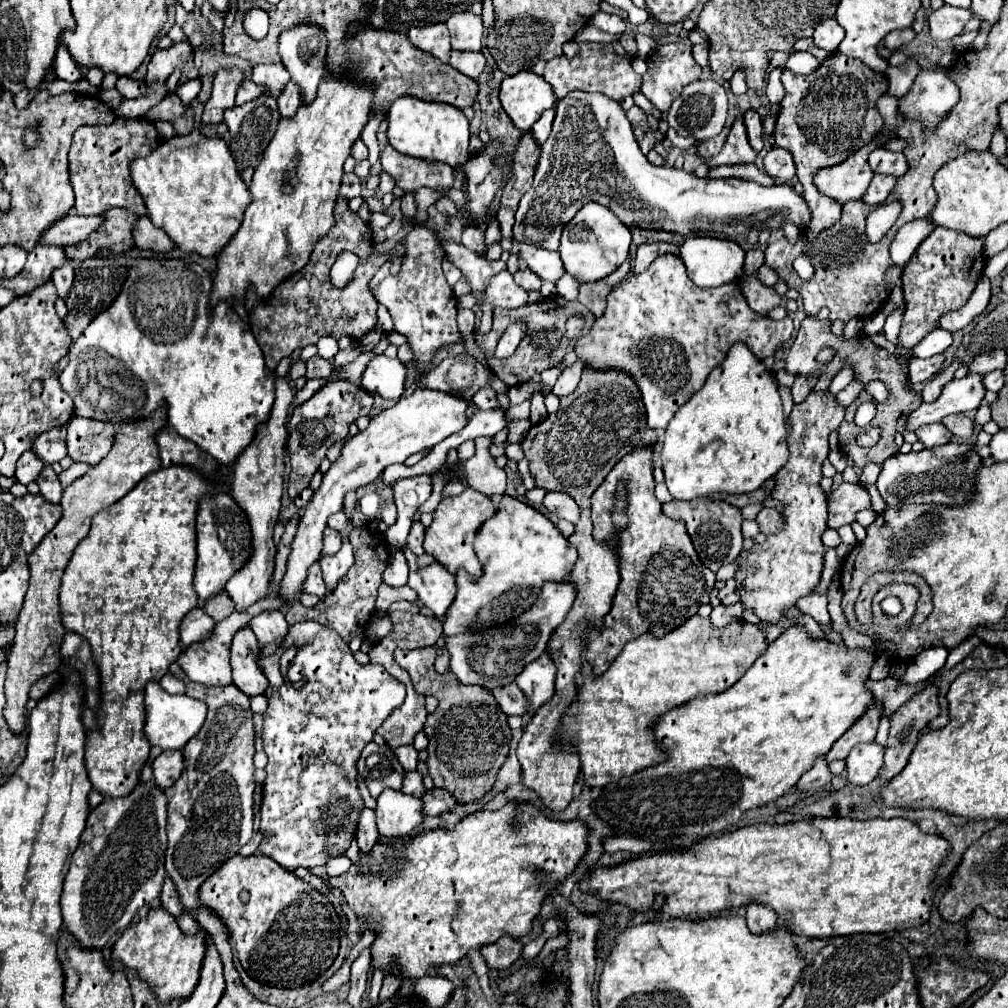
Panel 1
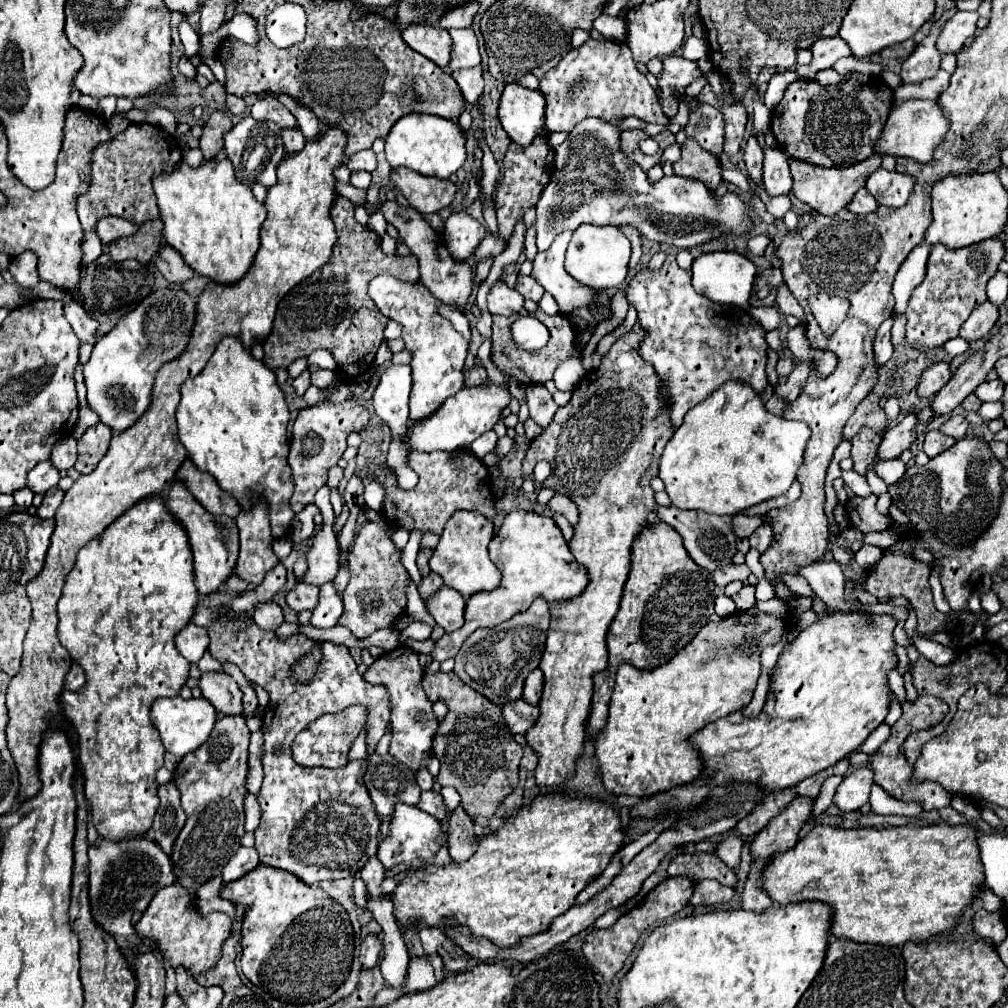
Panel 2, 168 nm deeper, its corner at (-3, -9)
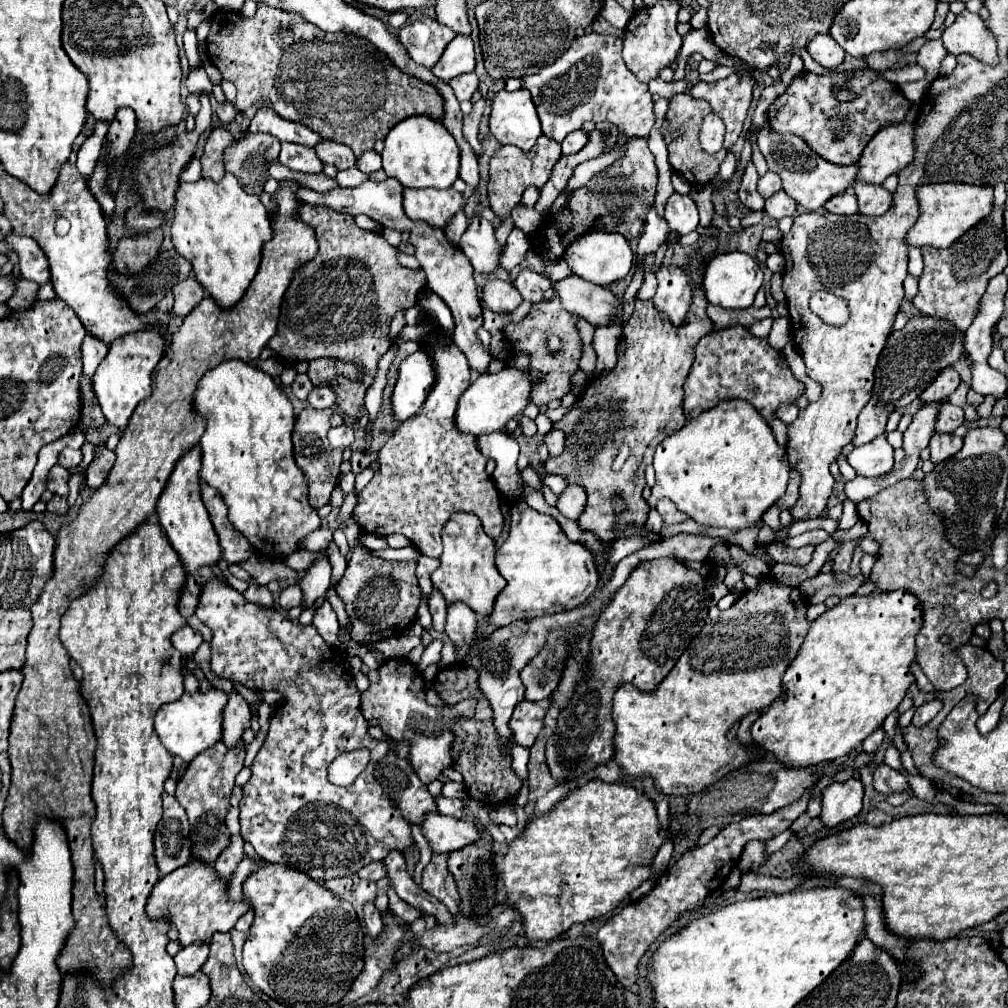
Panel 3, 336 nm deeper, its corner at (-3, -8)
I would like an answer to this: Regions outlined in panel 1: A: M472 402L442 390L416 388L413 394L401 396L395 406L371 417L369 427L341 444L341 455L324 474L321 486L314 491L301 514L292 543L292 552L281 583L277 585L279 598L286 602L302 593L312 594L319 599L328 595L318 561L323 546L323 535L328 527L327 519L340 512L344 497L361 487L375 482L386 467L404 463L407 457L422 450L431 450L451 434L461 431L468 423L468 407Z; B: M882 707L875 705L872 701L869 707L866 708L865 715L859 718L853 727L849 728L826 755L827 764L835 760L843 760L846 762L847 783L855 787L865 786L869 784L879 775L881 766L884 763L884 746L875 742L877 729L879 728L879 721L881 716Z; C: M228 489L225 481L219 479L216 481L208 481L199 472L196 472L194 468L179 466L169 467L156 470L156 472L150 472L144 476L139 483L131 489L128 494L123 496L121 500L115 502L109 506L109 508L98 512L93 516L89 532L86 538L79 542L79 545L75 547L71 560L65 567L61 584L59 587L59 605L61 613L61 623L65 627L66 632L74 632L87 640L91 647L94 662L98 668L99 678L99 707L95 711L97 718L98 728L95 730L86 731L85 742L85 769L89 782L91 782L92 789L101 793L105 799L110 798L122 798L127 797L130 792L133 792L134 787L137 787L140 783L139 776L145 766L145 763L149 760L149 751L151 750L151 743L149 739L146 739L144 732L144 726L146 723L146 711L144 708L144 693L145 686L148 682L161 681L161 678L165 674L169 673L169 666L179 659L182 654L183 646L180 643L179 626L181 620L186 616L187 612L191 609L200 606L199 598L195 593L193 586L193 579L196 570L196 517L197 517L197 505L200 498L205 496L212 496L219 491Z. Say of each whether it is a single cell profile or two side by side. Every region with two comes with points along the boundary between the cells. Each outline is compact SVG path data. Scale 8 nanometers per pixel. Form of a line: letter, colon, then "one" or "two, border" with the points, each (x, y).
A: two, border (317, 563), (314, 562), (307, 569), (307, 574), (300, 588), (301, 593)
B: two, border (874, 741), (857, 743), (850, 750), (845, 760)
C: one

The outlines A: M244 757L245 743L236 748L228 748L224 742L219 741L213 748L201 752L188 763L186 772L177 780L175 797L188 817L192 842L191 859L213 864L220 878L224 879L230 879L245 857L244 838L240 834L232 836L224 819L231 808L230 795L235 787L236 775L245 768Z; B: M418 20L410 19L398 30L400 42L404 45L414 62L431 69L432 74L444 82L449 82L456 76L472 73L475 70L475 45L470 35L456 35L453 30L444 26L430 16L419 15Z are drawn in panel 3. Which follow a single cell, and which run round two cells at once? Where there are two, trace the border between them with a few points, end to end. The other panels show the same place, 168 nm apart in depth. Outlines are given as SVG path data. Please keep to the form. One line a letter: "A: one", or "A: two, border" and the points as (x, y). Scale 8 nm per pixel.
A: two, border (230, 834), (228, 842), (221, 849), (213, 863)
B: two, border (456, 35), (445, 46), (431, 68)

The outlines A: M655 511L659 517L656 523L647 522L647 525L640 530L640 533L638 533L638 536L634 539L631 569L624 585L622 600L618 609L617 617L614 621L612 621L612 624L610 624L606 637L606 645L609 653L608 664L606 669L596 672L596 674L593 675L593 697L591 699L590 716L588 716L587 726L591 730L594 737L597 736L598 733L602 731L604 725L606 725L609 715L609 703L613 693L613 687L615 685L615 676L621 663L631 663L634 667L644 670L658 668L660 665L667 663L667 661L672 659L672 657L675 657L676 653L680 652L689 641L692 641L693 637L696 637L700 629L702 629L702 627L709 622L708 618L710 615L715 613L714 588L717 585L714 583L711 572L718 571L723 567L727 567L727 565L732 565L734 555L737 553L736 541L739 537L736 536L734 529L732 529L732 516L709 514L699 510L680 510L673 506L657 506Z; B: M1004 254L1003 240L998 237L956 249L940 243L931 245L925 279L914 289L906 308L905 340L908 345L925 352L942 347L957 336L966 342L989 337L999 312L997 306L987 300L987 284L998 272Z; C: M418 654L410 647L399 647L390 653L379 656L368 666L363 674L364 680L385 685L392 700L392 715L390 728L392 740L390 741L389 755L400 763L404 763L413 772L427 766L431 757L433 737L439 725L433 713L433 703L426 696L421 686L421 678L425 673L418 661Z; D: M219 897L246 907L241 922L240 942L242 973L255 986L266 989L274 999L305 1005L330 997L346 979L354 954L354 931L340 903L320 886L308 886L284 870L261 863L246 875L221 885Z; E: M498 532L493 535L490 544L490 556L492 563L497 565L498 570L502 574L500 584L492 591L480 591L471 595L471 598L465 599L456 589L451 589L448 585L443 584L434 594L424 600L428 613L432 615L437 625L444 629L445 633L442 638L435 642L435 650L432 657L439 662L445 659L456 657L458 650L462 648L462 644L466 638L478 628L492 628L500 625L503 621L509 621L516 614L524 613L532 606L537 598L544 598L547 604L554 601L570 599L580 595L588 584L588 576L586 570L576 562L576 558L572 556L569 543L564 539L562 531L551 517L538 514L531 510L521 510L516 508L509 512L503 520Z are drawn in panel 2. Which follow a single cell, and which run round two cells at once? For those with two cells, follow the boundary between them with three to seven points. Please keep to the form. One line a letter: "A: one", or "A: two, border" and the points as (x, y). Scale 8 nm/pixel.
A: two, border (658, 518), (667, 522), (676, 531), (688, 554), (701, 567), (711, 571)
B: two, border (986, 300), (978, 303), (972, 309), (959, 328), (959, 335)
C: one
D: one
E: two, border (466, 599), (463, 623), (455, 630), (446, 633)

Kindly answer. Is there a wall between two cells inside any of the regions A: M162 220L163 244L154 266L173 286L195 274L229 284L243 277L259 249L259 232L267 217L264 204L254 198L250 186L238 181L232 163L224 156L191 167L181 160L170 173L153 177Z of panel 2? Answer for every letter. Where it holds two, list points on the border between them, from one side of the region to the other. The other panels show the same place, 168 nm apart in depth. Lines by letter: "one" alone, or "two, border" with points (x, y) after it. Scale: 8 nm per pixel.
A: two, border (163, 242), (165, 241), (174, 248), (195, 273)

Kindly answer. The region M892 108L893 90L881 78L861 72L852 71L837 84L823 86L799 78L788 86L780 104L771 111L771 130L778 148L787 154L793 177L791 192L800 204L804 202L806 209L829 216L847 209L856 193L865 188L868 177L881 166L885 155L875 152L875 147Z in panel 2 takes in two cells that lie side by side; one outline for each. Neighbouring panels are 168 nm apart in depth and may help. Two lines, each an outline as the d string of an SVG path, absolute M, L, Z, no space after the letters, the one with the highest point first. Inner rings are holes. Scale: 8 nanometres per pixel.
M852 71L841 83L826 86L799 78L771 111L771 130L778 148L797 161L825 168L850 167L873 155L892 108L893 90L877 76Z
M874 152L873 155L850 167L818 167L806 162L800 162L793 157L788 158L793 177L791 192L799 199L800 204L806 203L806 209L814 210L824 215L837 215L851 204L852 198L860 189L865 188L866 181L878 167L881 166L884 154Z

